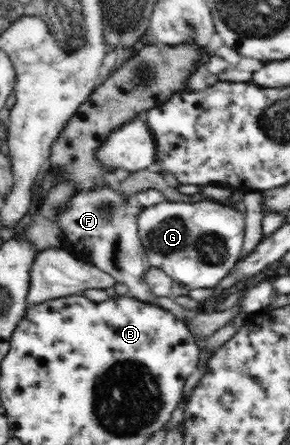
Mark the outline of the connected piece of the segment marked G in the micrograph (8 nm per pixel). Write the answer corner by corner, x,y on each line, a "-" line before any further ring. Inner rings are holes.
163,200
139,213
139,236
148,254
149,267
162,269
173,281
192,289
216,288
230,274
243,251
244,214
231,205
209,200

